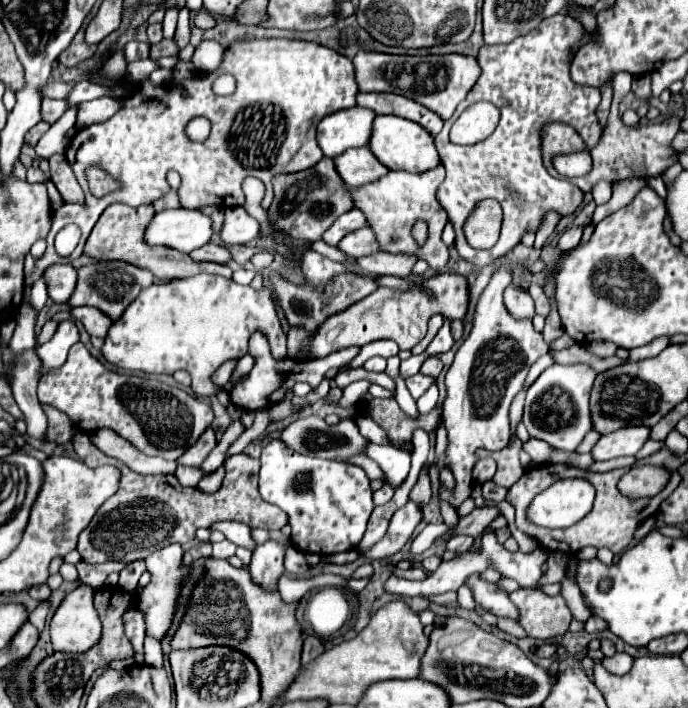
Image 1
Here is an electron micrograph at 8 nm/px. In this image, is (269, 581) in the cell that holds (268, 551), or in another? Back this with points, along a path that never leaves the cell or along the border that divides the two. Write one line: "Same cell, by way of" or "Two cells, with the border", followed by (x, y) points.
Same cell, by way of (274, 566)

